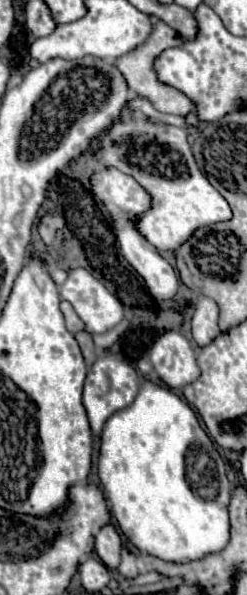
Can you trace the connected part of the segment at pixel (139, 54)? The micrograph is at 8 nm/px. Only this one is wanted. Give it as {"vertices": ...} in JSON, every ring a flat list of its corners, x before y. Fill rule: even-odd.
{"vertices":[[159,21,159,25,153,27,151,37,141,47,137,47,135,51,117,59,117,67,125,75,129,89,141,97,147,97,157,111,175,113,175,115,189,115,195,111,195,101,191,101,185,93,179,93,179,89,171,89,171,85,163,85,163,81,159,81,159,77,155,77,155,57,159,57,159,53,163,53,163,49,169,49,175,45,183,45,183,39,169,25]]}

